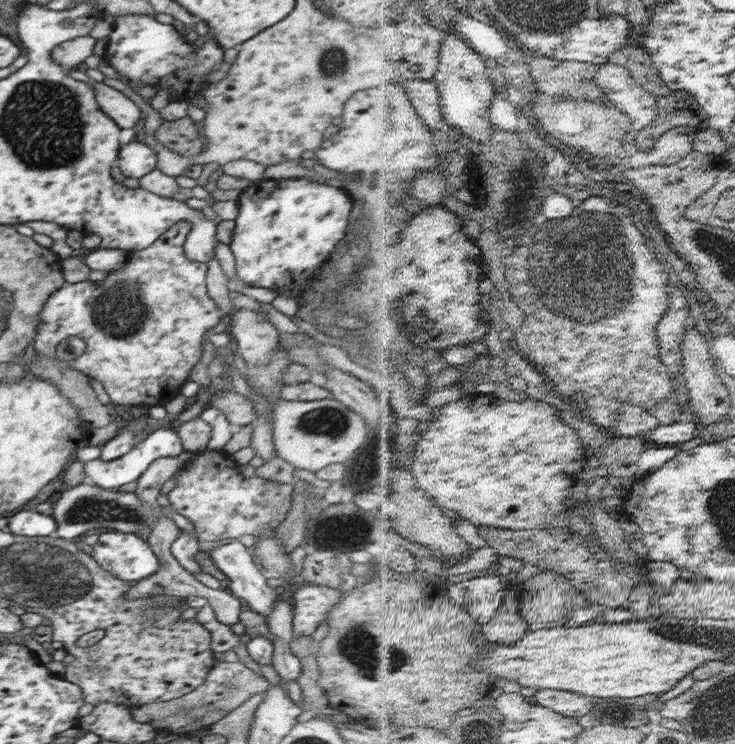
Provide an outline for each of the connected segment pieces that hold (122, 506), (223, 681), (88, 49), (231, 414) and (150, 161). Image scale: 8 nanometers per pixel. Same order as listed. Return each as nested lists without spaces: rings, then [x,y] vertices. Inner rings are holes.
[[[78,484],[74,488],[61,491],[60,498],[53,504],[53,510],[51,516],[57,524],[54,535],[66,540],[78,538],[88,530],[104,528],[104,522],[110,524],[106,526],[108,530],[135,534],[146,540],[149,532],[162,524],[162,520],[155,517],[155,510],[136,493],[102,489],[93,484]]]
[[[241,661],[236,662],[216,662],[215,665],[208,672],[208,677],[204,684],[198,686],[196,690],[174,700],[167,702],[160,702],[154,705],[143,705],[142,707],[136,708],[133,711],[134,720],[140,723],[148,723],[153,720],[153,716],[158,719],[164,719],[168,715],[174,715],[176,711],[184,711],[184,709],[200,709],[203,706],[210,707],[210,711],[223,710],[230,713],[240,705],[246,703],[248,699],[267,691],[271,684],[268,682],[266,677],[259,676],[246,667]]]
[[[89,34],[66,40],[51,50],[51,59],[67,71],[92,56],[96,39]]]
[[[222,389],[214,392],[209,405],[222,411],[231,424],[238,424],[238,426],[252,424],[257,417],[251,401],[234,391]]]
[[[137,138],[120,149],[116,164],[124,176],[142,178],[157,168],[157,154]]]

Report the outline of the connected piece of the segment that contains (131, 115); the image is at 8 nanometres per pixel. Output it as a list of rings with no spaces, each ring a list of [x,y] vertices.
[[[91,82],[97,105],[121,128],[133,128],[141,111],[128,96],[103,82]]]

